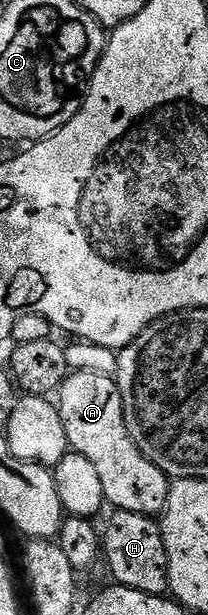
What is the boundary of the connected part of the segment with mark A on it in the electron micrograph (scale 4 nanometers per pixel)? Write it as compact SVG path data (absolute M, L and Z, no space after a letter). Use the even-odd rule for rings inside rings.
M83 369L80 373L75 371L68 372L67 377L63 380L63 386L60 387L57 394L57 404L59 406L59 414L61 415L61 423L65 423L65 435L67 436L67 444L72 450L81 455L85 455L85 459L89 459L89 463L93 463L97 475L101 478L101 487L105 491L105 502L112 510L120 509L121 511L133 511L137 515L145 515L146 517L158 518L163 512L163 508L167 505L167 496L171 490L171 481L166 473L161 472L153 463L149 463L149 459L145 459L145 455L141 455L141 451L137 447L137 443L133 443L133 439L129 435L129 431L125 427L125 415L123 414L123 404L121 403L121 391L117 387L114 376L103 373L94 373L91 369Z

